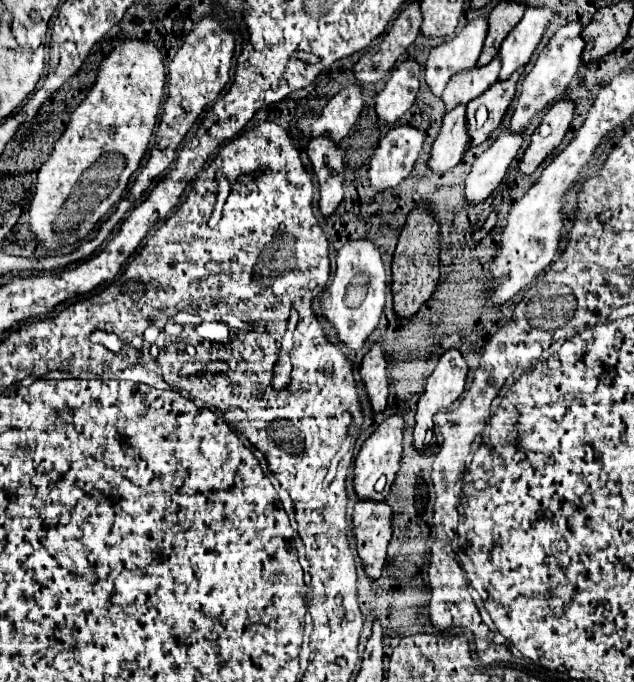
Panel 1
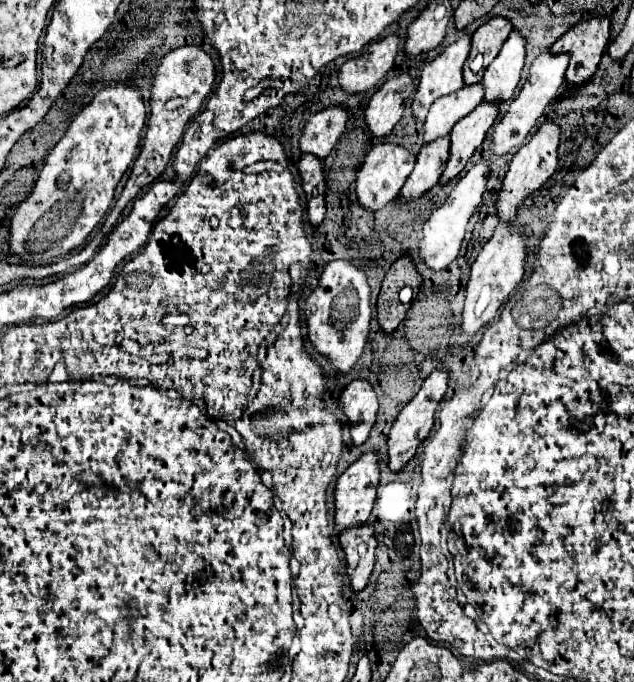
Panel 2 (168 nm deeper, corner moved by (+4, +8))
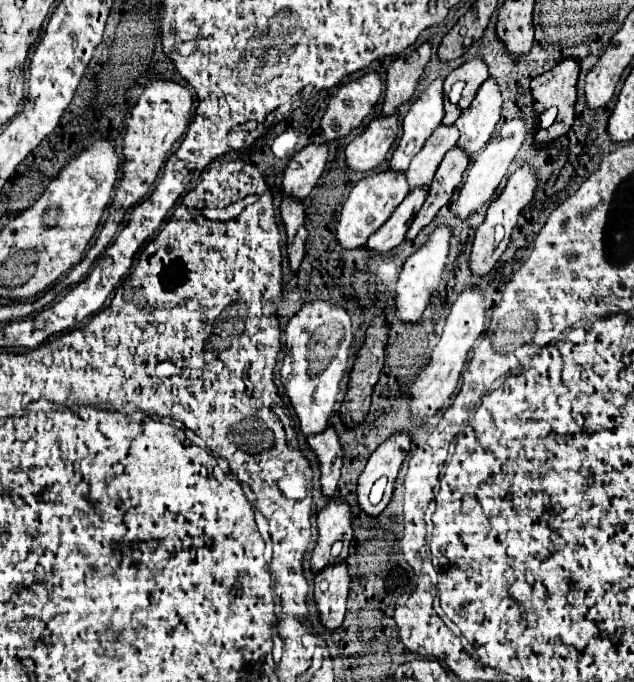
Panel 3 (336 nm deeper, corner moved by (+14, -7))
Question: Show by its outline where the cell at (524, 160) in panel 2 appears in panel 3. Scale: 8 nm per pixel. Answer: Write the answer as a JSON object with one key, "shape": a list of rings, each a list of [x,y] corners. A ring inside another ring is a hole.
{"shape":[[[522,165],[522,167],[518,167],[518,169],[508,177],[508,183],[506,183],[506,187],[502,189],[502,193],[498,195],[498,199],[494,199],[494,201],[488,205],[486,219],[484,219],[484,223],[476,229],[474,247],[472,247],[470,269],[472,269],[476,275],[486,275],[486,273],[490,273],[492,267],[496,265],[496,261],[500,259],[500,255],[506,251],[506,247],[508,247],[508,243],[510,243],[512,229],[514,229],[516,221],[518,221],[518,215],[520,215],[520,211],[532,201],[536,187],[538,187],[538,177],[534,175],[534,169],[532,169],[530,165]]]}

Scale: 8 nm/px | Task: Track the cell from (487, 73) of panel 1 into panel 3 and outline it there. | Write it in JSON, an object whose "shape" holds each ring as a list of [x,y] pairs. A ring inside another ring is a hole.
{"shape":[[[438,125],[434,129],[434,133],[426,139],[424,147],[420,149],[420,153],[414,155],[406,175],[408,175],[408,183],[410,189],[422,187],[422,185],[430,185],[434,171],[438,169],[444,153],[454,147],[458,141],[458,127],[456,125]]]}

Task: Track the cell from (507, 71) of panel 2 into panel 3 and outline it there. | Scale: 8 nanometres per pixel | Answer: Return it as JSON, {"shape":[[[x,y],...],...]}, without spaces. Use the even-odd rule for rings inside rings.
{"shape":[[[486,79],[474,101],[456,121],[456,127],[460,129],[458,145],[468,151],[468,155],[474,155],[480,151],[488,139],[494,135],[496,123],[502,117],[502,91],[496,79]]]}

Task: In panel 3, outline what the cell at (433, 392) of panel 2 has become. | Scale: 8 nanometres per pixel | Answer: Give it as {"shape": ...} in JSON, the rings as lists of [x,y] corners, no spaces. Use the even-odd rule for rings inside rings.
{"shape":[[[396,431],[384,443],[380,443],[380,447],[368,459],[366,469],[362,471],[362,475],[358,479],[358,503],[368,515],[380,515],[384,511],[384,507],[388,505],[392,491],[394,491],[394,481],[400,473],[404,457],[410,451],[410,445],[412,445],[410,433]],[[380,477],[388,477],[386,493],[378,505],[372,505],[370,503],[370,489]]]}

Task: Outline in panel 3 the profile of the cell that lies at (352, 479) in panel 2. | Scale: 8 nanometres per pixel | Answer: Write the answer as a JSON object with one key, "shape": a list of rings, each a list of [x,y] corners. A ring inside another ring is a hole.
{"shape":[[[334,497],[318,513],[318,545],[312,553],[312,569],[318,573],[326,563],[344,561],[352,541],[352,509],[342,497]],[[342,541],[342,553],[332,553],[332,543]]]}

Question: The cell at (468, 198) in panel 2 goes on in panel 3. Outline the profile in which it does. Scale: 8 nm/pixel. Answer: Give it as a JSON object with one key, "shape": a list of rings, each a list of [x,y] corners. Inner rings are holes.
{"shape":[[[440,223],[428,235],[426,243],[406,259],[406,263],[400,271],[400,279],[396,283],[396,317],[400,321],[406,321],[406,323],[420,321],[420,315],[426,309],[426,305],[430,303],[430,297],[436,291],[436,287],[440,283],[440,275],[448,263],[450,239],[452,239],[452,227],[446,223]]]}

